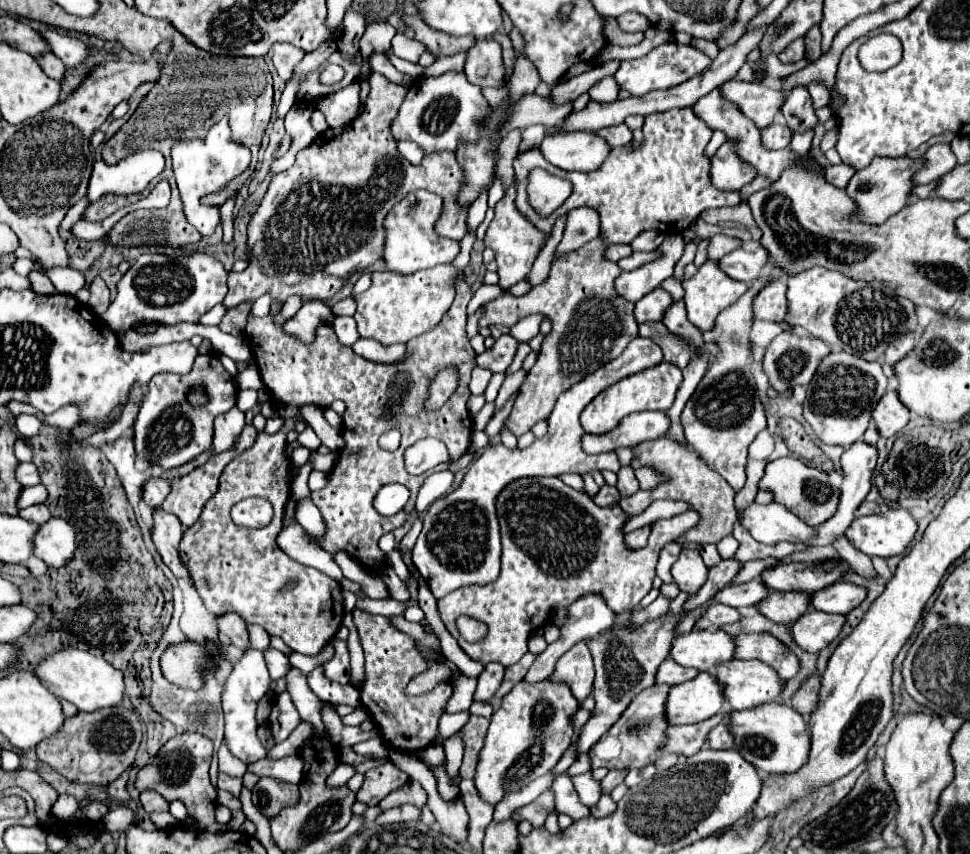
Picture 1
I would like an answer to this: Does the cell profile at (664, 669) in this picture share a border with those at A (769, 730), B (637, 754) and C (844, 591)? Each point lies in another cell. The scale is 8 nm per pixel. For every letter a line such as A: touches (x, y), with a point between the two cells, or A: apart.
A: apart
B: touches (662, 684)
C: apart

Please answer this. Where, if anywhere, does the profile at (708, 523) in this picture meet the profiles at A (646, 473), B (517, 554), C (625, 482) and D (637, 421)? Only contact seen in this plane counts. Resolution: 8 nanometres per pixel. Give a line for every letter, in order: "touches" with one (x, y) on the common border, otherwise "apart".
A: touches (657, 471)
B: touches (694, 525)
C: touches (630, 495)
D: touches (647, 440)

